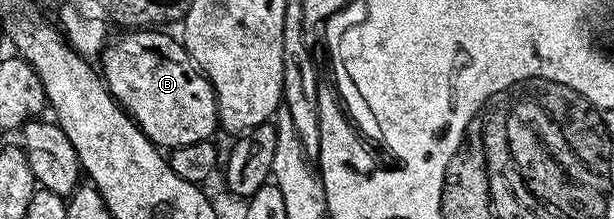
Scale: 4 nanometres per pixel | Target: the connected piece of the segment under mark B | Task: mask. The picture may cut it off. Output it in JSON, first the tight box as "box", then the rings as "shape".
{"box":[102,27,220,151],"shape":[[[136,27],[121,33],[124,34],[117,41],[116,38],[109,40],[104,46],[102,76],[108,90],[120,102],[124,112],[135,121],[136,126],[164,151],[215,138],[220,124],[216,92],[207,77],[200,72],[196,62],[192,60],[192,56],[184,50],[183,44],[168,34],[171,32],[161,31],[156,27]]]}

